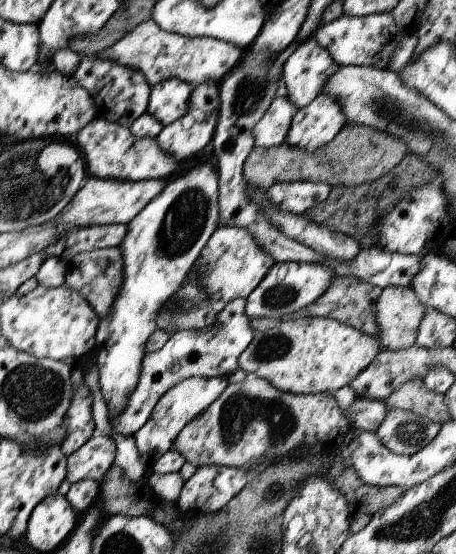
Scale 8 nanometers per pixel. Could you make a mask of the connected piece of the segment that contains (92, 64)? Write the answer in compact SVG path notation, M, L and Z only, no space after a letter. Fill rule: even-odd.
M80 55L77 70L70 78L87 90L93 98L97 110L95 118L105 118L109 119L109 122L131 127L139 116L147 112L149 106L152 86L147 82L144 72L121 66L121 64L101 58L101 56Z

